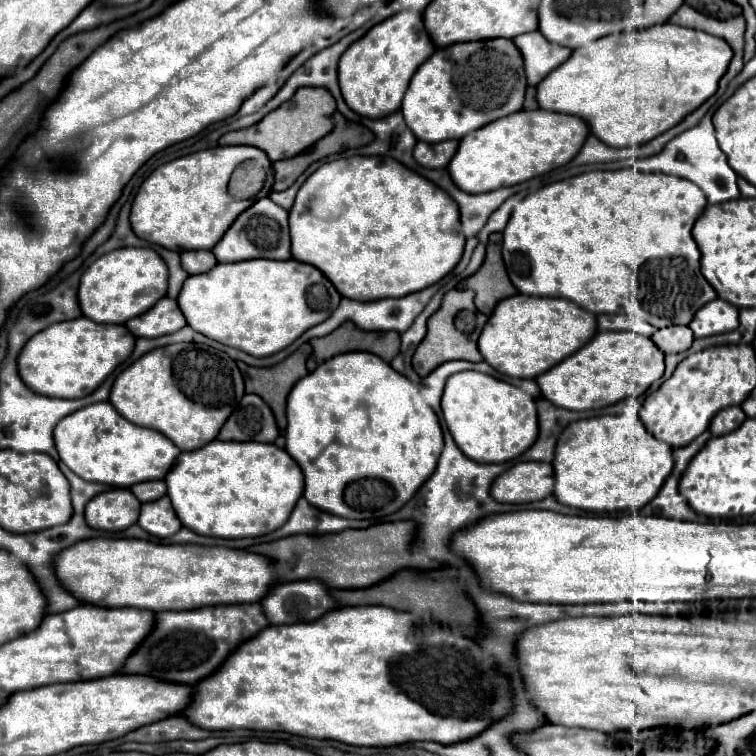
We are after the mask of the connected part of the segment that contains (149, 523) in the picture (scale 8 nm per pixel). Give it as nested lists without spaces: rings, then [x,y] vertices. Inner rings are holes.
[[[162,497],[152,503],[144,503],[138,525],[158,539],[166,539],[166,537],[174,535],[176,531],[180,531],[180,527],[182,527],[168,497]]]

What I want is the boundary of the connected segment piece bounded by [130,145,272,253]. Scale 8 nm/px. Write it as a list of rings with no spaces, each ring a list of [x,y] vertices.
[[[228,145],[196,151],[174,159],[166,165],[160,165],[138,189],[138,195],[132,205],[130,223],[138,237],[156,243],[172,251],[188,249],[212,249],[234,219],[248,207],[252,201],[232,199],[228,193],[228,179],[238,163],[246,159],[256,159],[264,167],[270,167],[272,161],[268,155],[250,145]]]

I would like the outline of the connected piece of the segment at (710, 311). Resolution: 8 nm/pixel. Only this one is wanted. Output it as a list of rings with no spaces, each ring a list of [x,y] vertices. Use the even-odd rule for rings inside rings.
[[[722,299],[706,303],[692,319],[690,329],[694,337],[710,337],[718,333],[728,333],[738,327],[738,307]]]

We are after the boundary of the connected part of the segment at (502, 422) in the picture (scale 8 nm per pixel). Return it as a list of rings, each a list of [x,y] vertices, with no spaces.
[[[478,371],[450,375],[442,395],[442,411],[460,451],[480,463],[512,461],[536,441],[538,419],[534,397],[506,381]]]

